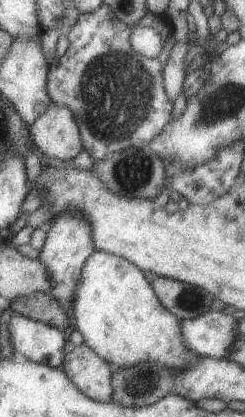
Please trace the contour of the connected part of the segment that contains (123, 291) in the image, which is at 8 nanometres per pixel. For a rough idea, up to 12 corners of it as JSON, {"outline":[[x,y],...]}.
{"outline":[[93,251],[73,326],[114,368],[185,370],[179,319],[143,271]]}

